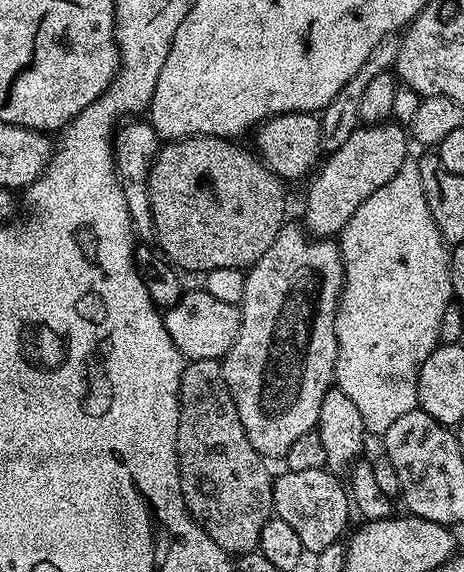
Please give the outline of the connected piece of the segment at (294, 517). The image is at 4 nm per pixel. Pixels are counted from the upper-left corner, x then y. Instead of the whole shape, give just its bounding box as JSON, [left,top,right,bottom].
[272,467,350,553]

